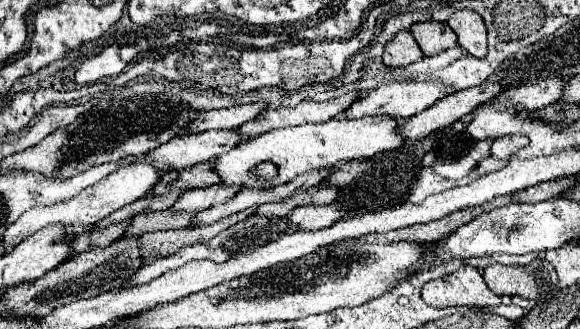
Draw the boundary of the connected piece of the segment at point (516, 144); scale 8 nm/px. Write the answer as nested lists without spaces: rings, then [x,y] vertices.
[[[506,135],[492,141],[492,155],[498,159],[508,159],[512,153],[528,145],[528,137],[524,135]]]

